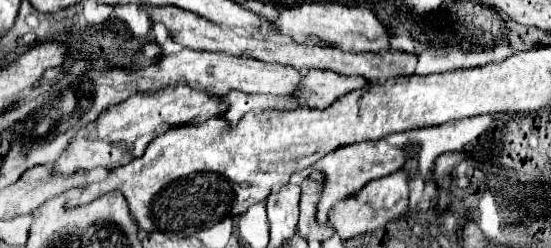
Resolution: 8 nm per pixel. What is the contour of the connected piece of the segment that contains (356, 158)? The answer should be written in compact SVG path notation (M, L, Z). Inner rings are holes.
M377 140L377 142L359 142L359 144L353 144L353 146L337 148L335 152L331 152L331 154L323 156L319 162L315 162L313 170L325 174L325 188L321 192L321 202L317 204L317 214L315 214L317 222L325 224L329 210L335 204L343 202L345 198L349 198L351 194L359 192L367 182L397 172L405 164L405 154L407 154L405 148L391 146L383 140Z

